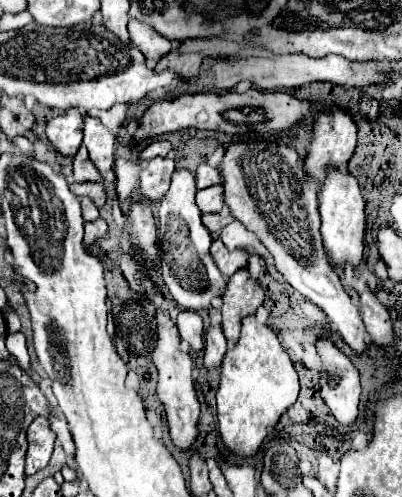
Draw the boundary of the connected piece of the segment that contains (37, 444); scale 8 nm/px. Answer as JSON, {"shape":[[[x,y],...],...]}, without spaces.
{"shape":[[[36,416],[32,426],[28,426],[28,454],[26,454],[26,470],[24,470],[28,476],[36,474],[48,464],[52,456],[54,440],[56,434],[52,432],[48,418]]]}

